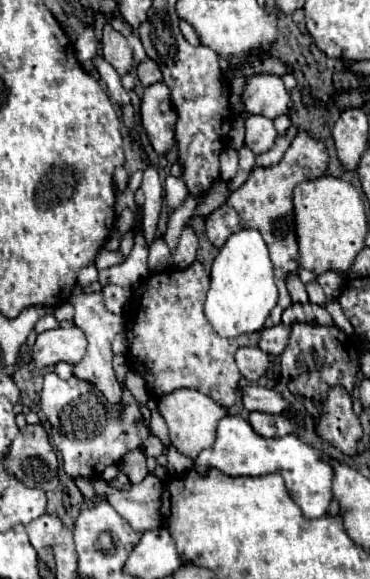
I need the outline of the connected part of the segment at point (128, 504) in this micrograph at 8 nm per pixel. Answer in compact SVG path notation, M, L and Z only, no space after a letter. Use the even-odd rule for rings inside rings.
M147 475L141 483L131 485L127 491L115 489L103 479L95 481L97 495L105 495L107 501L115 507L115 511L135 531L141 531L141 533L159 529L163 525L161 487L163 487L163 483L155 475Z

